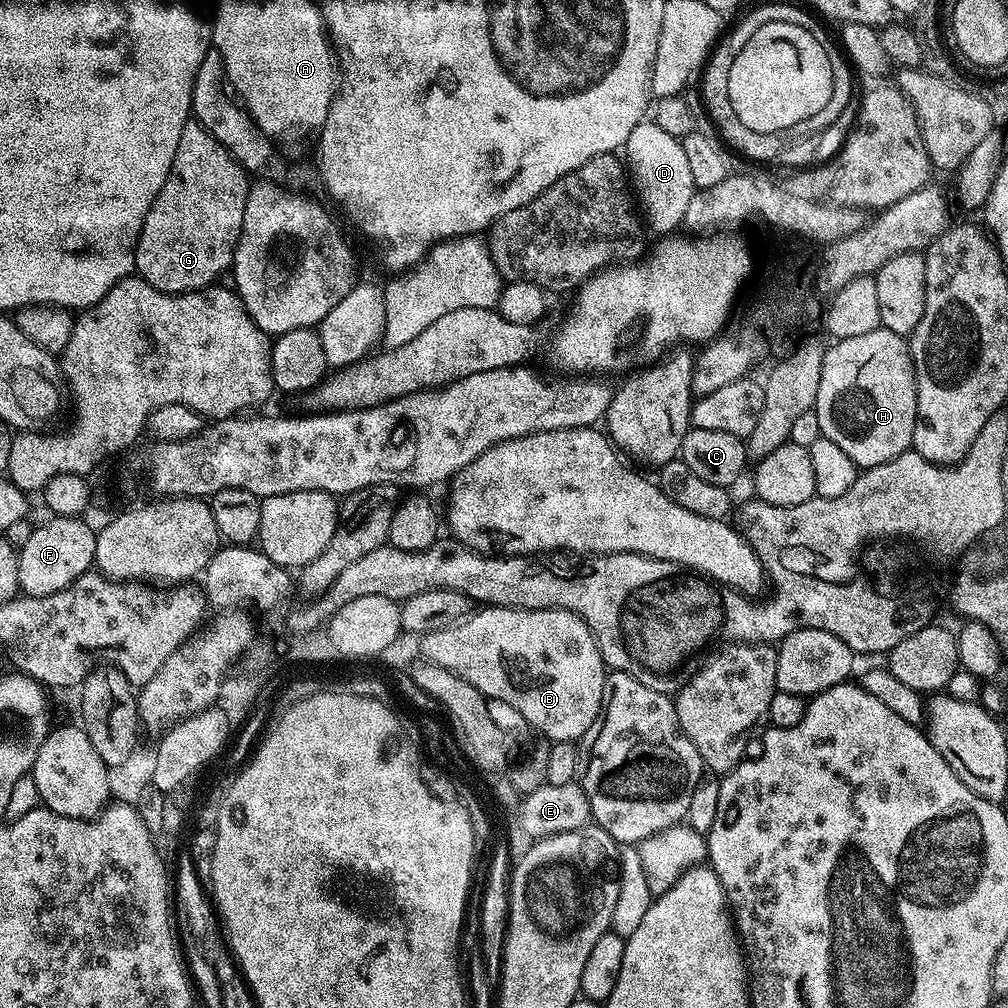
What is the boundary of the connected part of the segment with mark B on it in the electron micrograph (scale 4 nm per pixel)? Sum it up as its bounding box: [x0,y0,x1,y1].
[419,606,606,742]

